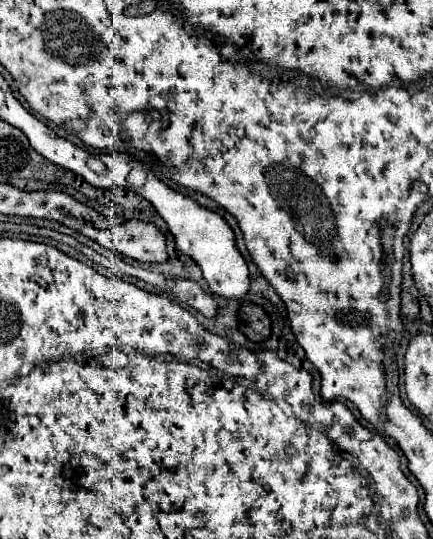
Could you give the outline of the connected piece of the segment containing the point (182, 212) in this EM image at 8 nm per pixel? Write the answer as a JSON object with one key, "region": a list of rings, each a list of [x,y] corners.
{"region":[[[148,175],[146,183],[142,187],[138,187],[136,193],[140,193],[146,201],[150,201],[156,207],[160,217],[168,223],[168,229],[174,235],[178,249],[200,265],[204,279],[212,293],[226,297],[226,299],[238,299],[238,301],[246,299],[248,289],[250,289],[248,265],[246,265],[244,257],[240,255],[240,251],[236,249],[234,233],[232,233],[230,225],[218,213],[200,207],[190,197],[170,189],[154,175]]]}

